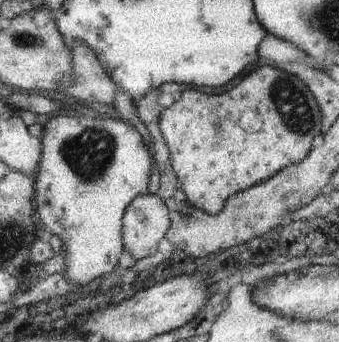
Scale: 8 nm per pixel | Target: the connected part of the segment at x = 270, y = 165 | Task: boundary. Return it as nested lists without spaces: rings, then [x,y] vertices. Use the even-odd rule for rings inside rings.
[[[271,66],[257,68],[255,72],[245,76],[241,84],[237,84],[237,88],[225,94],[207,96],[193,88],[181,92],[173,106],[162,110],[160,129],[171,152],[172,170],[178,185],[188,197],[187,201],[207,214],[217,214],[230,196],[271,178],[289,165],[301,162],[313,148],[311,142],[315,135],[323,134],[322,116],[319,116],[315,100],[309,88],[299,78]],[[237,110],[259,110],[259,118],[263,120],[261,130],[249,132],[241,128],[241,118]]]

